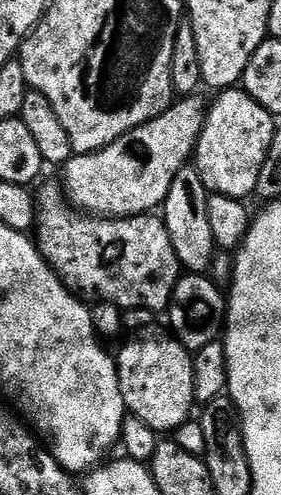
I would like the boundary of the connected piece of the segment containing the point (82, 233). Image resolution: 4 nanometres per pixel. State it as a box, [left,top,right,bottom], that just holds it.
[37,184,181,306]

